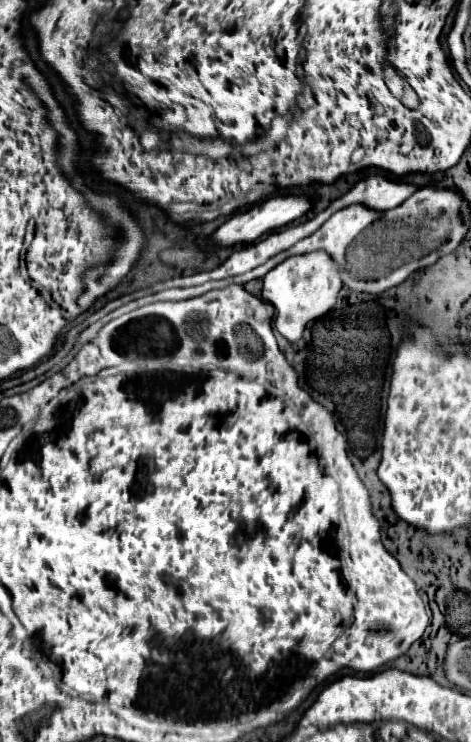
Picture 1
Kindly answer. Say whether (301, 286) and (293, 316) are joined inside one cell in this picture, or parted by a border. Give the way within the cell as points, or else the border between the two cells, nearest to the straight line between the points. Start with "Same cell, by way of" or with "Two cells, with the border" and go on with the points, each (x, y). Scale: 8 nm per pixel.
Same cell, by way of (293, 311)

